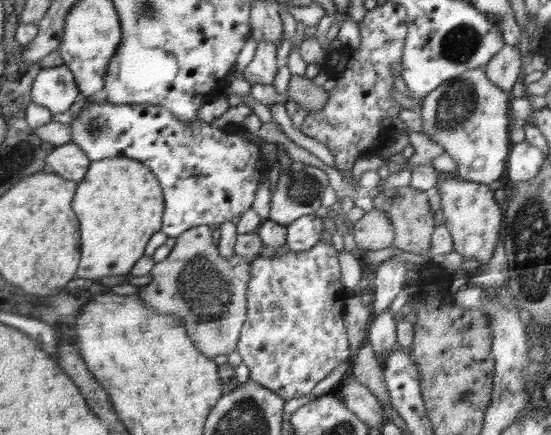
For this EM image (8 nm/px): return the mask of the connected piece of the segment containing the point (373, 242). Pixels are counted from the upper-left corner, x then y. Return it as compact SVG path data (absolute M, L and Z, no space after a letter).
M371 209L351 225L350 230L354 233L359 253L366 250L383 250L393 246L394 229L384 210Z

